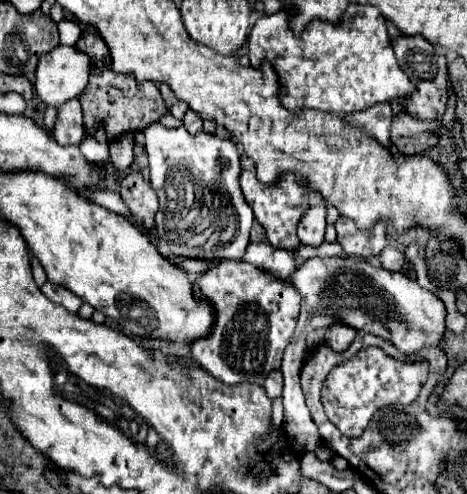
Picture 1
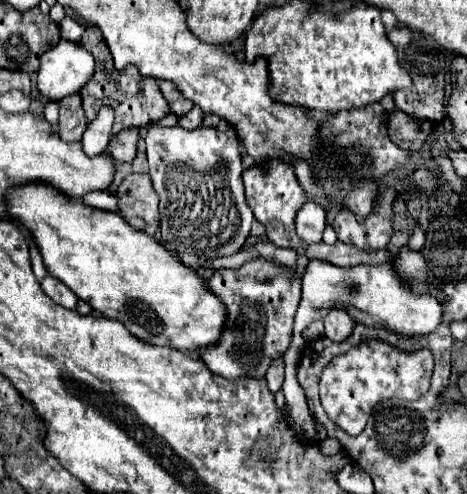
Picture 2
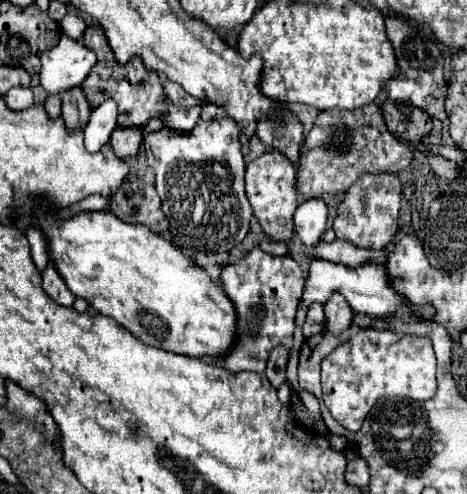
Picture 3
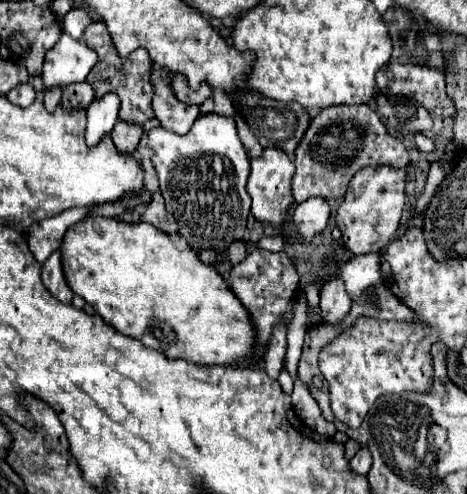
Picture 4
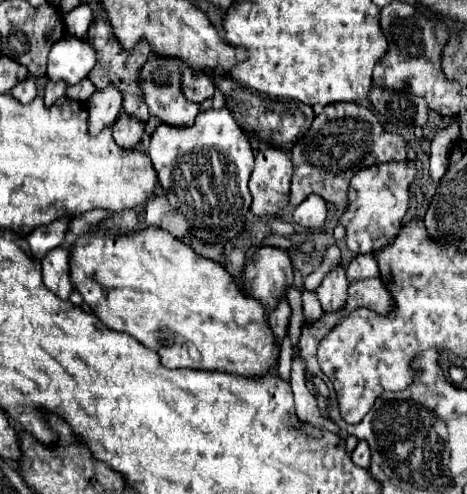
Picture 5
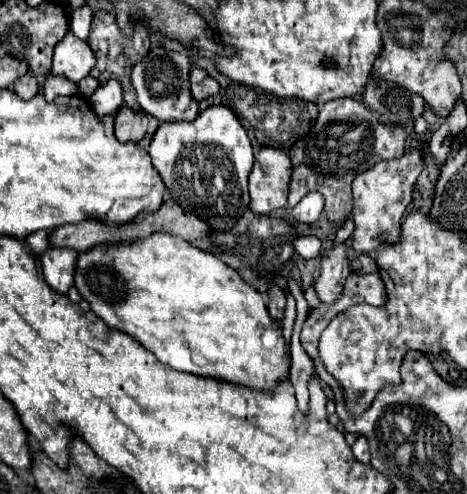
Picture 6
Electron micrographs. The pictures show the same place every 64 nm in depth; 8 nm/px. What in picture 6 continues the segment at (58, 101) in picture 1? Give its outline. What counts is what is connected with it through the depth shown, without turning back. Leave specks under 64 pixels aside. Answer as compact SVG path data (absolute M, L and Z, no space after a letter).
M68 32L54 48L50 72L54 76L66 76L70 82L80 82L90 74L94 64L96 56L92 56L92 48L88 46L88 42Z

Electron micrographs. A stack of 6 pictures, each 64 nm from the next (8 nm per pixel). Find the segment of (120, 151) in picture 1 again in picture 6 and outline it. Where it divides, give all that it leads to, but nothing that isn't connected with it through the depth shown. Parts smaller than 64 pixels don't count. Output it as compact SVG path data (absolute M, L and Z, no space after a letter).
M120 108L114 118L114 134L120 142L140 142L146 134L148 118L144 112L128 112L128 108Z

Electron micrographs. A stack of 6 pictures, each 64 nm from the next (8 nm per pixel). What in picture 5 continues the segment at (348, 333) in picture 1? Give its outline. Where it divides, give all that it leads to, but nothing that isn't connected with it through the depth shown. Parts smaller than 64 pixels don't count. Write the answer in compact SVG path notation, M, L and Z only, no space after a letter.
M336 266L320 284L316 290L316 296L322 304L324 312L338 312L346 306L348 298L348 280L344 276L344 268Z

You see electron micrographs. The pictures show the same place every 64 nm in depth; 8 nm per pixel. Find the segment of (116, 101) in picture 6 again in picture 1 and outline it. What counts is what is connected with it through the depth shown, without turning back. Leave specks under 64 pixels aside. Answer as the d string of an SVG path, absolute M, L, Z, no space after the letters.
M98 130L96 136L84 138L80 142L80 152L86 156L86 160L94 166L102 166L108 162L110 154L108 154L108 140L104 136L104 130Z

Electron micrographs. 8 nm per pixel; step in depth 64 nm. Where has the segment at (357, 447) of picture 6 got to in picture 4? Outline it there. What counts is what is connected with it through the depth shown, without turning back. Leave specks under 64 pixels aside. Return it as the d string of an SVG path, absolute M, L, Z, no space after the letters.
M360 448L356 452L356 456L352 458L352 472L360 474L360 476L368 476L368 472L372 465L372 457L369 450Z

